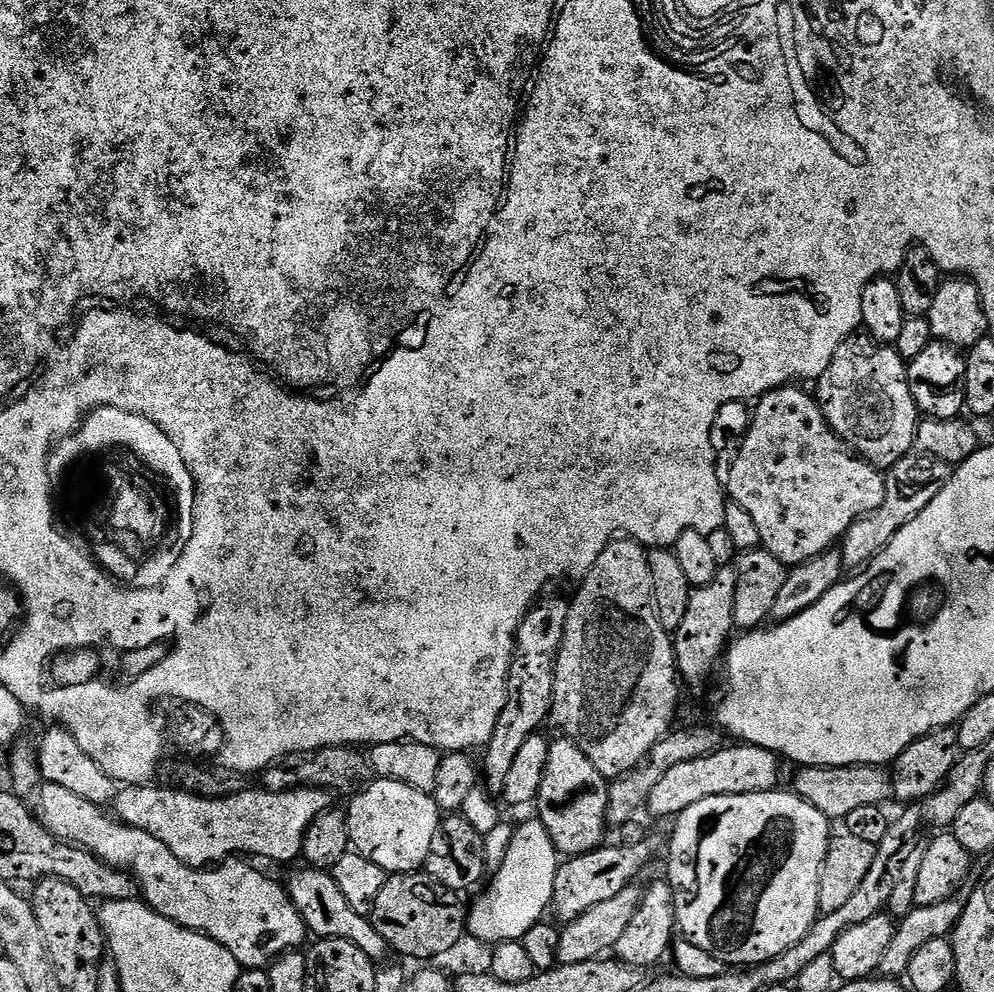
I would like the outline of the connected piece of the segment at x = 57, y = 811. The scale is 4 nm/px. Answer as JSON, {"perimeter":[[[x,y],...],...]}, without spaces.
{"perimeter":[[[45,783],[39,789],[36,798],[34,815],[44,831],[69,844],[76,844],[79,848],[94,852],[97,858],[105,860],[110,866],[131,872],[140,884],[143,903],[152,911],[170,918],[170,922],[178,926],[203,932],[214,942],[226,946],[226,950],[230,950],[230,954],[234,954],[234,958],[240,963],[241,969],[267,969],[280,956],[299,949],[304,936],[309,935],[304,919],[298,914],[294,902],[288,896],[287,887],[283,883],[275,884],[270,877],[255,872],[247,864],[247,859],[229,858],[215,866],[192,868],[174,858],[174,854],[170,854],[170,850],[166,850],[165,844],[154,834],[146,834],[142,830],[131,828],[111,815],[104,816],[105,809],[101,805],[86,802],[86,798],[78,798],[78,794],[73,794],[62,786]]]}

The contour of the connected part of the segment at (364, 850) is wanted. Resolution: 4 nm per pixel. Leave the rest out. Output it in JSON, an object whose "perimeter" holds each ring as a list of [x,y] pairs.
{"perimeter":[[[373,779],[368,787],[347,801],[346,815],[352,839],[351,847],[370,858],[389,874],[418,872],[427,865],[430,846],[442,827],[442,813],[435,795],[414,790],[393,780]]]}

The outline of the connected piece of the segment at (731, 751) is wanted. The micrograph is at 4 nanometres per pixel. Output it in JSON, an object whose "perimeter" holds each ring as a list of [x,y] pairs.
{"perimeter":[[[741,743],[740,748],[725,746],[706,758],[694,758],[694,762],[682,762],[665,774],[660,782],[650,790],[647,811],[656,816],[675,818],[685,812],[694,802],[715,796],[737,796],[751,792],[771,792],[779,789],[781,757],[762,746]]]}

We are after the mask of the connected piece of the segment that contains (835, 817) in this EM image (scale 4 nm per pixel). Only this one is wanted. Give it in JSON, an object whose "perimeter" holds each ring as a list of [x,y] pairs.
{"perimeter":[[[851,764],[849,768],[810,768],[800,766],[796,771],[794,791],[810,806],[822,810],[829,821],[843,822],[853,810],[862,806],[883,805],[884,800],[891,801],[892,774],[887,767],[875,764]]]}

